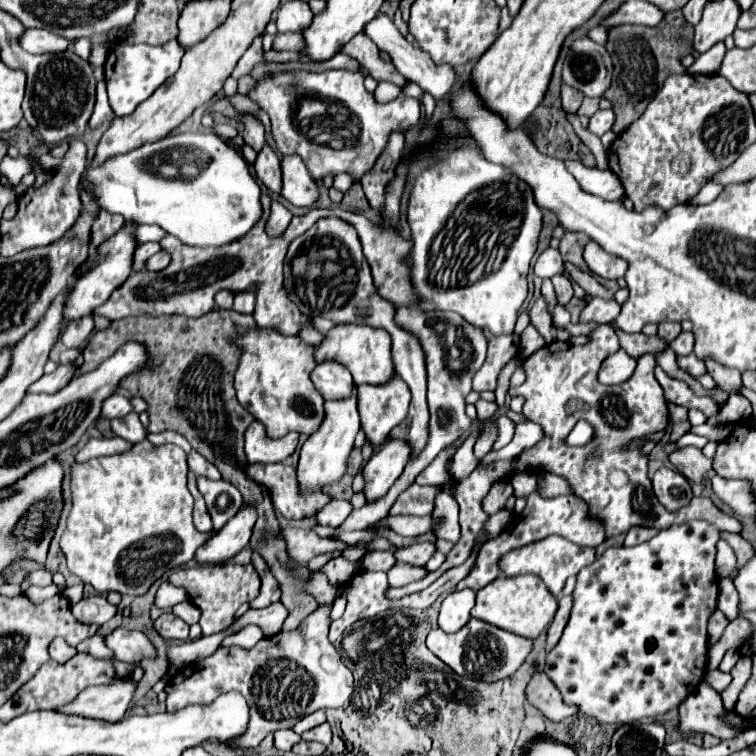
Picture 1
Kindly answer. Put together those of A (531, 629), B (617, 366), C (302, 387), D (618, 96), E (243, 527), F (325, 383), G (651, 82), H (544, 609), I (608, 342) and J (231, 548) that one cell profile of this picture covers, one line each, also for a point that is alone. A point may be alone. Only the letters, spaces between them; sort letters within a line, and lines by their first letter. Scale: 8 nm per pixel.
A H
B
C
D G
E J
F
I

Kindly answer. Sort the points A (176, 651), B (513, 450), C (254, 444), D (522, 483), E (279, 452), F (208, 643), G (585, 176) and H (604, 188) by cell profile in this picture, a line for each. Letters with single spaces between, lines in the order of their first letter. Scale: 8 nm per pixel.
A F
B
C E
D
G H

